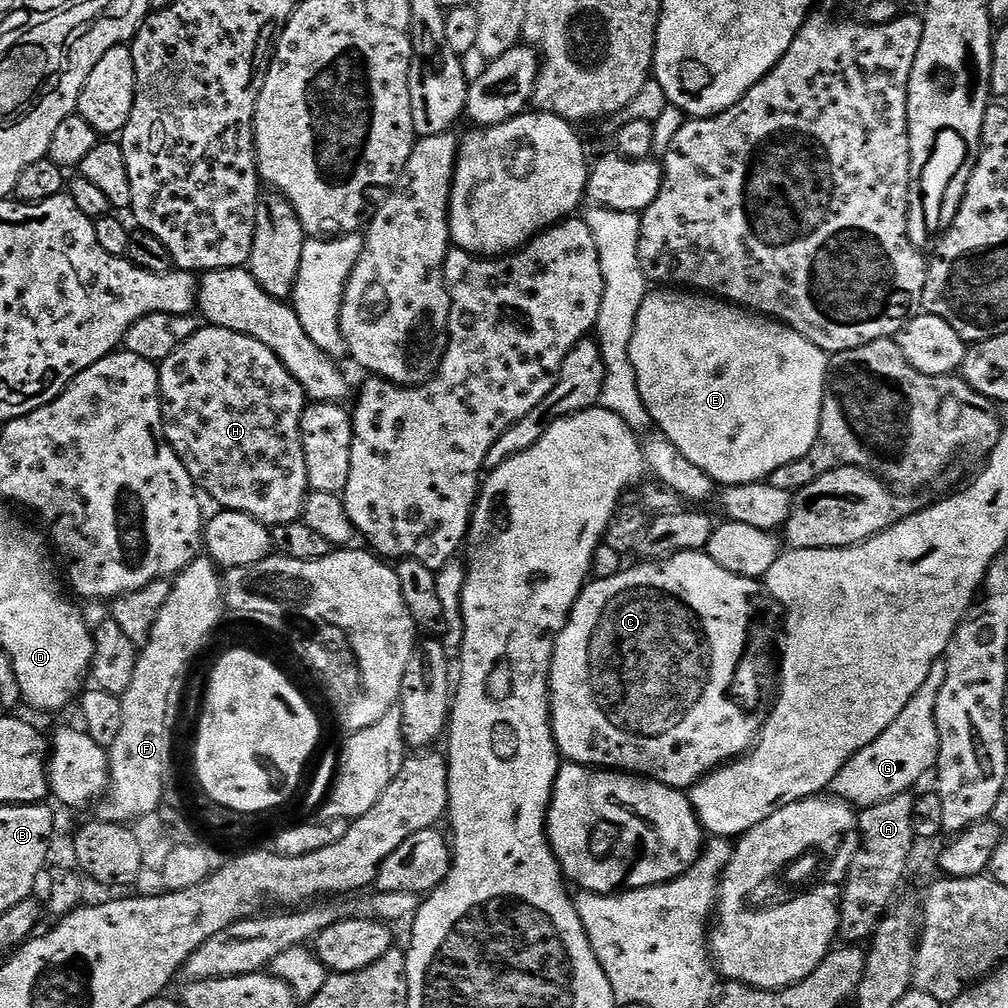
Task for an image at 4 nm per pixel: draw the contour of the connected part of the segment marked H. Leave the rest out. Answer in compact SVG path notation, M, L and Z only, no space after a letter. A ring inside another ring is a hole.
M202 326L189 340L179 344L174 350L174 354L159 361L158 371L160 373L160 409L164 415L164 433L174 454L178 454L182 466L186 466L197 489L205 497L208 495L214 503L220 504L216 506L221 509L250 514L258 522L268 525L269 529L301 519L304 515L304 500L310 491L306 454L302 446L302 430L300 429L302 414L306 407L306 397L302 386L294 378L294 374L290 374L290 370L286 370L286 366L282 366L282 362L274 354L274 350L270 350L270 346L258 342L258 338L250 338L246 334L238 334L234 330L225 328Z

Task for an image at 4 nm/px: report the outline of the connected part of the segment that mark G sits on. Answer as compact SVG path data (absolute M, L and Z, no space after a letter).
M943 659L932 663L930 674L926 674L926 682L918 686L918 694L906 702L906 710L870 742L858 754L854 754L838 770L832 780L830 792L833 797L847 800L857 809L863 810L874 806L878 802L886 802L903 792L912 792L915 784L927 772L931 773L936 766L936 759L940 753L940 735L936 725L936 707L938 693L942 691L942 682L946 682L946 666Z

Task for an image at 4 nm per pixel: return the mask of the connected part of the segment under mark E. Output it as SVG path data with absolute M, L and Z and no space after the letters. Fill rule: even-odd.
M692 290L652 291L645 295L640 307L634 338L630 342L630 362L634 362L634 370L638 374L638 390L642 394L646 410L652 416L653 425L666 438L670 438L670 442L674 442L674 446L678 446L678 450L682 450L682 454L686 454L686 458L694 462L694 466L702 466L702 470L706 470L706 474L710 474L710 478L720 486L764 482L771 477L774 470L803 461L805 454L815 446L820 434L824 381L828 378L829 357L826 353L788 325L723 298L711 294L697 294Z

